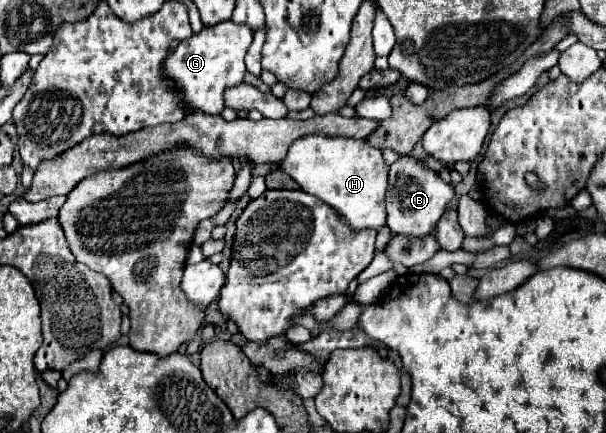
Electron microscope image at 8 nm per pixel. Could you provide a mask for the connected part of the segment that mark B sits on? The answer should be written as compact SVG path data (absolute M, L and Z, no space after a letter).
M398 156L388 172L388 190L386 190L386 212L388 228L396 234L424 236L434 232L436 222L446 210L446 204L454 198L454 188L446 184L436 170L424 166L422 160L414 156Z

